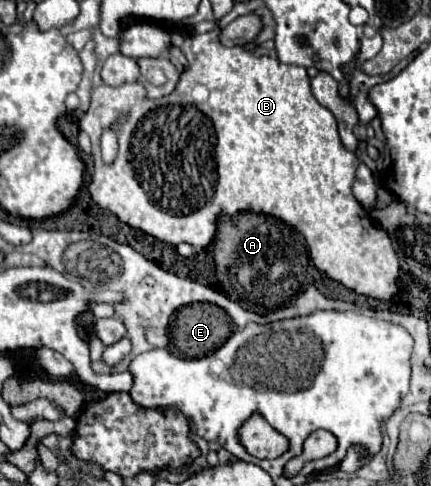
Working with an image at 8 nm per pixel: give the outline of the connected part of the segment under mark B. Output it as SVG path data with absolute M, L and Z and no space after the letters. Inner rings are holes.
M215 27L211 33L205 35L193 35L193 37L184 36L178 33L172 34L172 44L187 57L189 67L181 74L179 85L175 87L175 91L167 97L159 97L159 99L149 99L145 87L139 81L133 83L123 83L119 87L111 87L111 85L101 85L95 87L93 95L91 95L91 105L87 109L87 113L83 115L83 119L79 119L81 129L91 137L93 143L93 159L95 159L95 171L93 171L93 179L89 183L89 195L91 199L101 207L107 209L111 213L115 213L123 223L141 229L153 237L157 237L163 243L169 243L173 247L177 247L179 243L189 243L195 249L207 249L213 235L215 235L215 223L219 215L237 215L243 211L255 211L255 213L265 213L271 217L277 217L281 221L285 221L287 225L295 227L303 239L305 245L309 249L309 257L311 263L329 279L335 279L339 283L343 283L347 289L353 289L355 293L367 295L367 297L375 297L375 299L391 299L397 293L397 277L401 273L399 269L399 261L397 255L391 247L389 235L383 229L377 229L371 221L369 215L365 215L363 207L359 205L359 201L353 197L351 193L351 185L353 185L353 173L357 171L359 159L353 151L347 151L341 145L341 139L337 135L337 121L333 117L333 113L329 109L325 109L323 105L317 103L317 99L311 93L311 85L309 85L309 75L305 71L305 67L299 65L285 65L277 59L271 57L255 57L251 51L245 51L243 47L225 47L219 41L215 41L219 27ZM109 127L115 127L117 133L117 141L119 141L119 155L117 159L107 165L101 159L101 149L99 149L99 139L101 133Z

